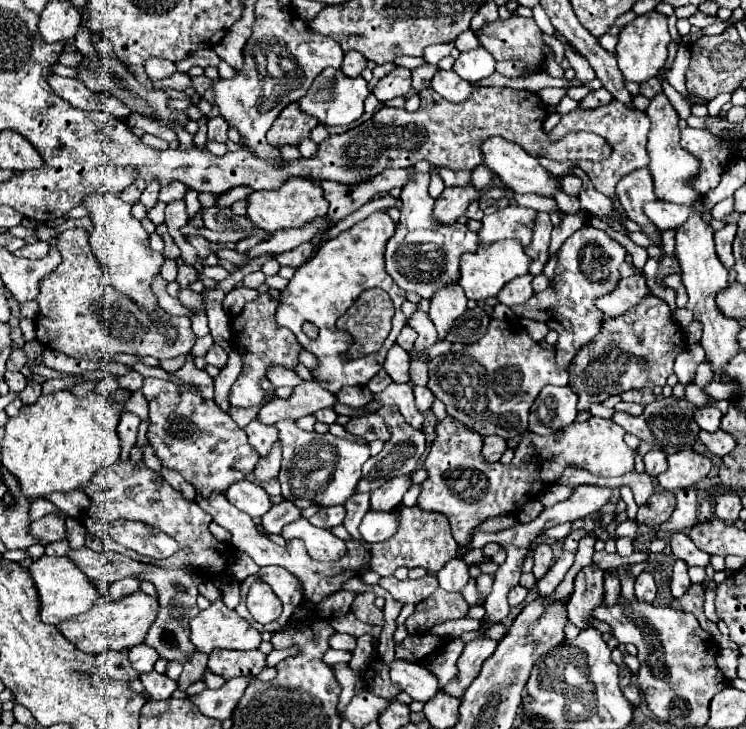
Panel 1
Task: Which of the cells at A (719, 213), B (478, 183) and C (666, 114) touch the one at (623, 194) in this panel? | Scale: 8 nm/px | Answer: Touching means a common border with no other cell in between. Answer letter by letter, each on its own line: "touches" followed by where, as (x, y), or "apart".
A: apart
B: apart
C: touches (652, 182)

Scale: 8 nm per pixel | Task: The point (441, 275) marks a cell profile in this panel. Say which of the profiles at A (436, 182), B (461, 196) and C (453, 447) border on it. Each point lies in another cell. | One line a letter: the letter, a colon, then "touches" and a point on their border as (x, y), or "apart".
A: touches (428, 187)
B: touches (437, 222)
C: apart

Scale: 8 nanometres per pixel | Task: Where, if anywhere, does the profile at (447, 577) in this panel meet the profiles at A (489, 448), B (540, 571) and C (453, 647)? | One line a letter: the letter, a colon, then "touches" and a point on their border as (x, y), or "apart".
A: apart
B: apart
C: apart

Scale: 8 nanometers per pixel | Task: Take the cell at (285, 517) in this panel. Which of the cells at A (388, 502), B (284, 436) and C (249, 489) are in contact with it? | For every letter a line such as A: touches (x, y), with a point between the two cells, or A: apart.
A: apart
B: touches (294, 503)
C: touches (267, 511)

